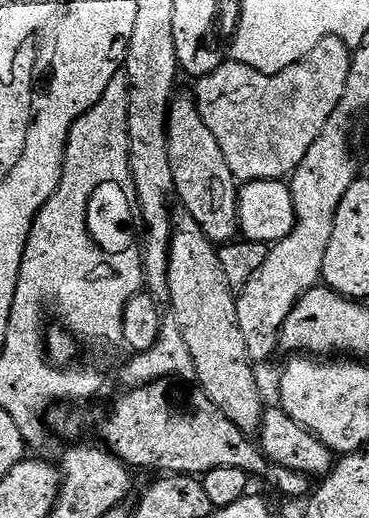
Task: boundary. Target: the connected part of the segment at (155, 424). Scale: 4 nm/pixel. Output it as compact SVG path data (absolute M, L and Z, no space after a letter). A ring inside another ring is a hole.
M156 380L152 384L144 384L140 388L129 388L112 404L112 409L100 420L100 436L103 447L109 452L113 452L117 458L127 464L129 469L136 468L157 468L157 473L171 474L173 476L194 476L203 478L210 470L233 469L242 470L250 478L261 476L270 487L276 492L281 492L284 496L296 500L307 497L310 492L309 477L298 474L294 470L286 470L286 466L272 464L264 457L255 443L252 444L249 437L241 428L234 426L210 398L202 391L193 391L192 396L192 416L188 412L175 412L172 404L168 401L169 385L162 380Z

